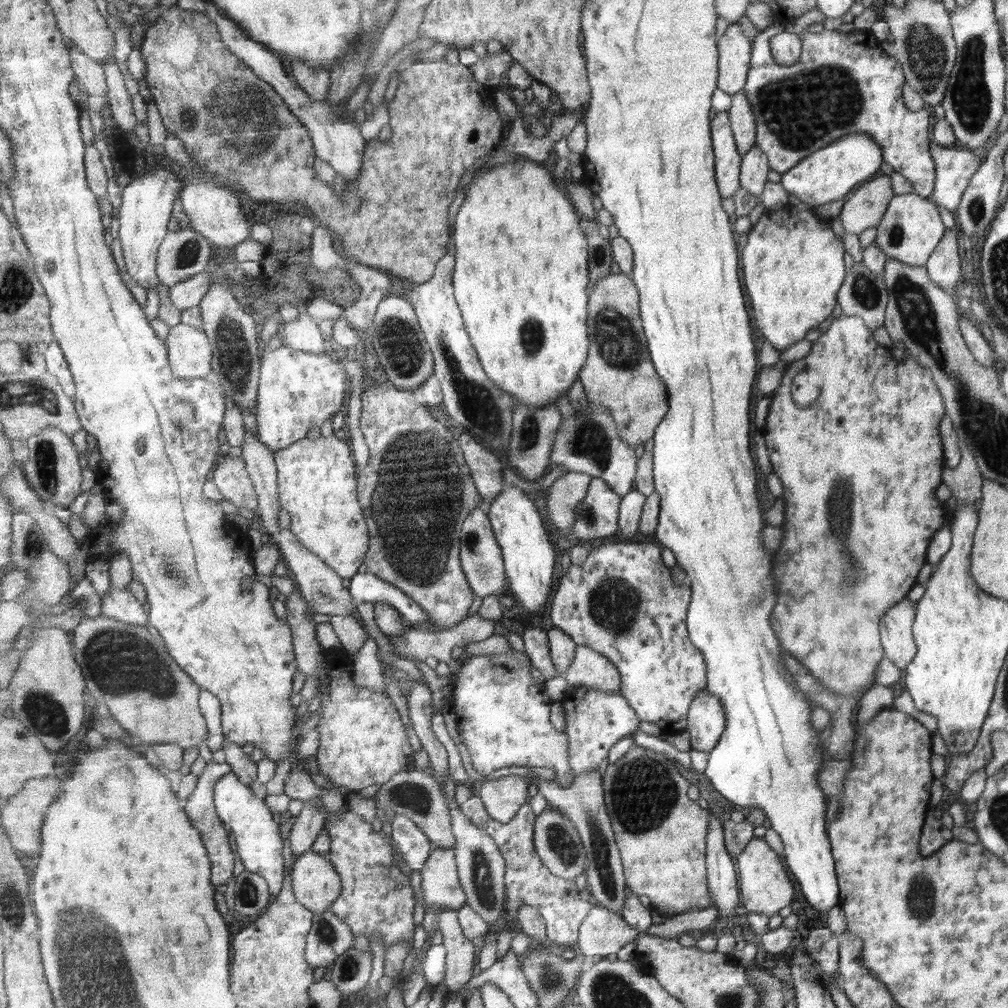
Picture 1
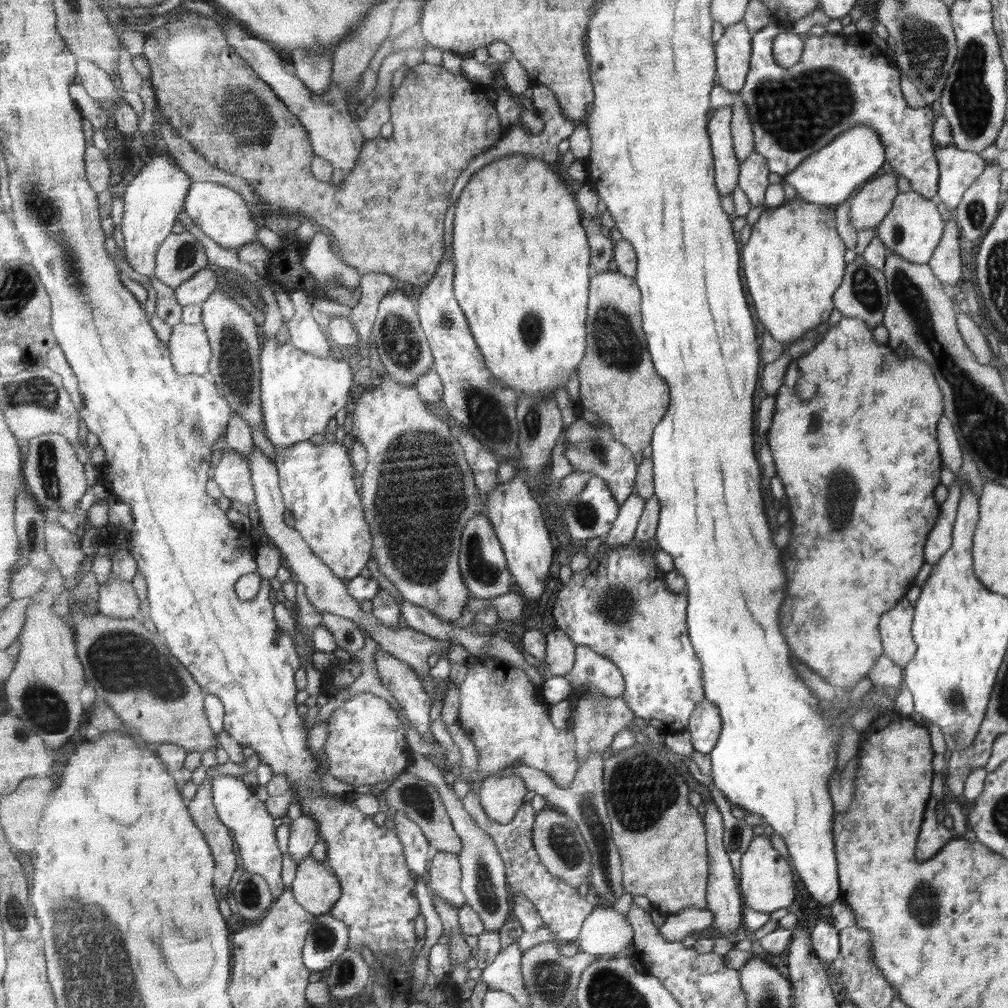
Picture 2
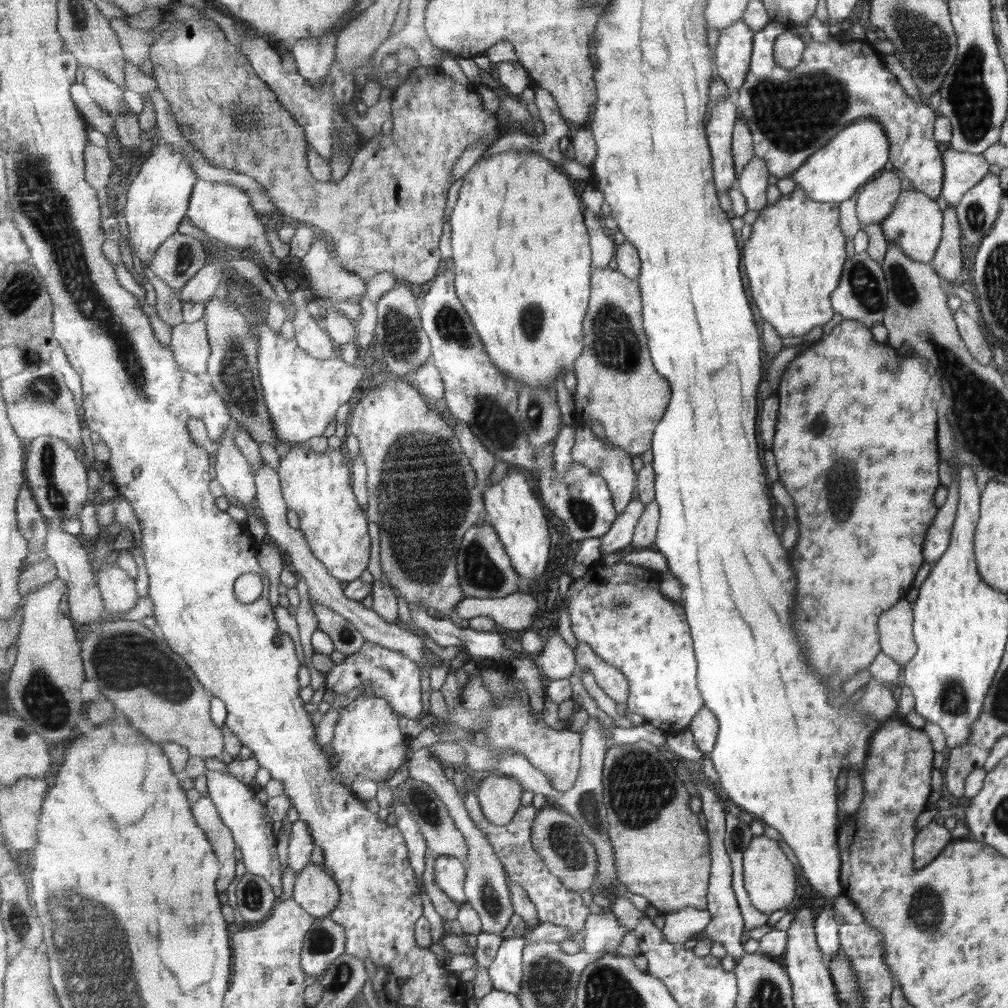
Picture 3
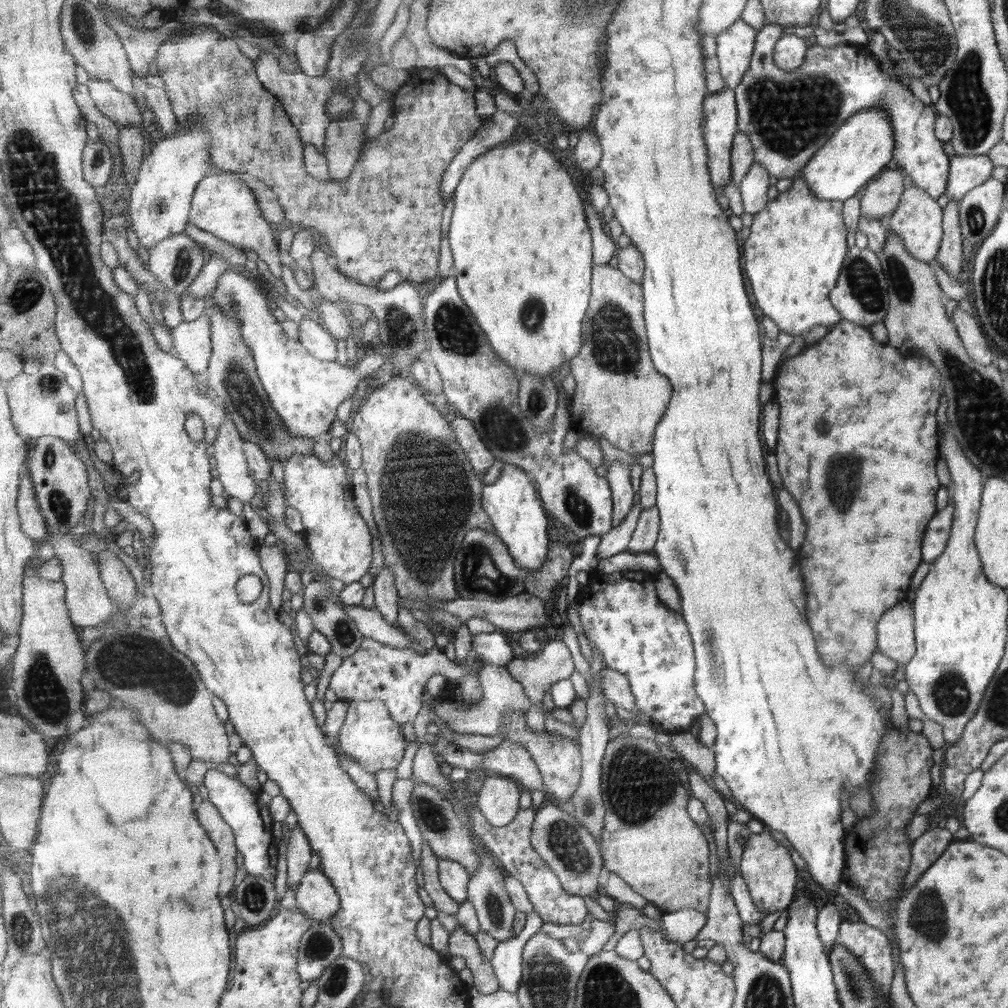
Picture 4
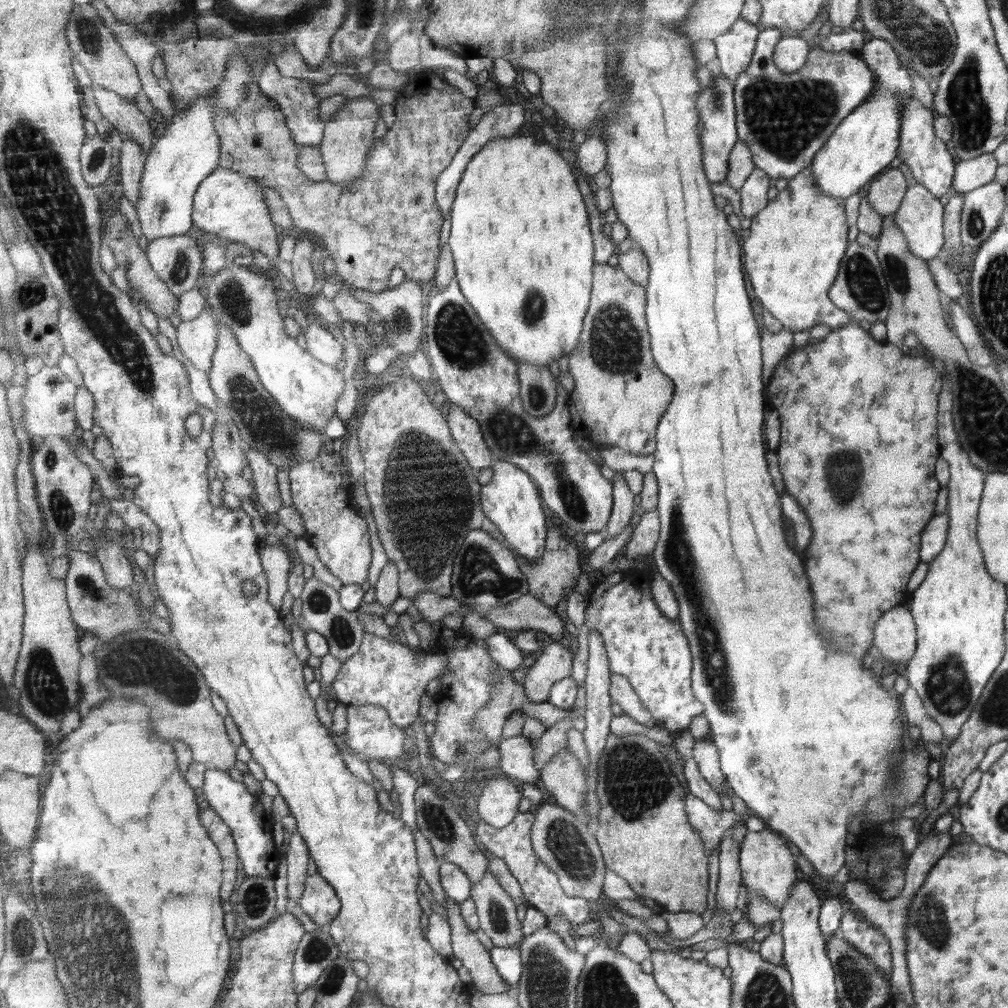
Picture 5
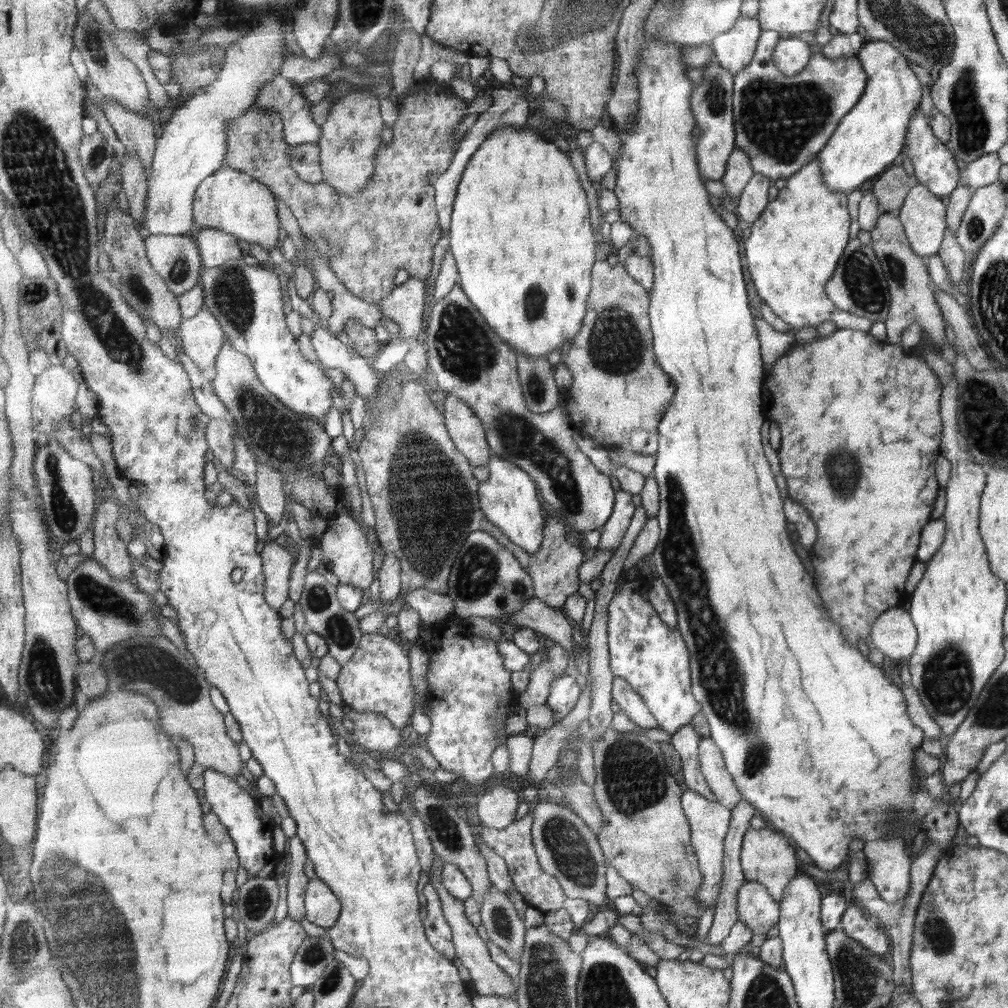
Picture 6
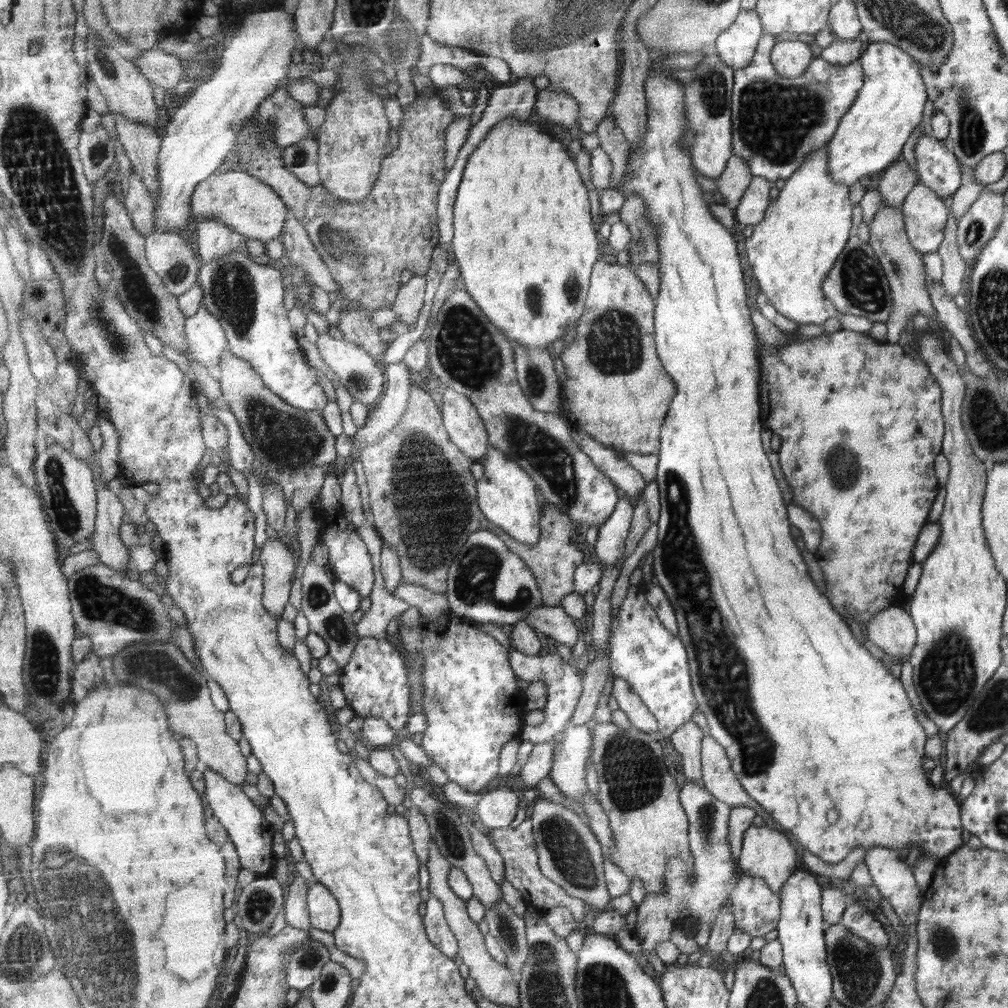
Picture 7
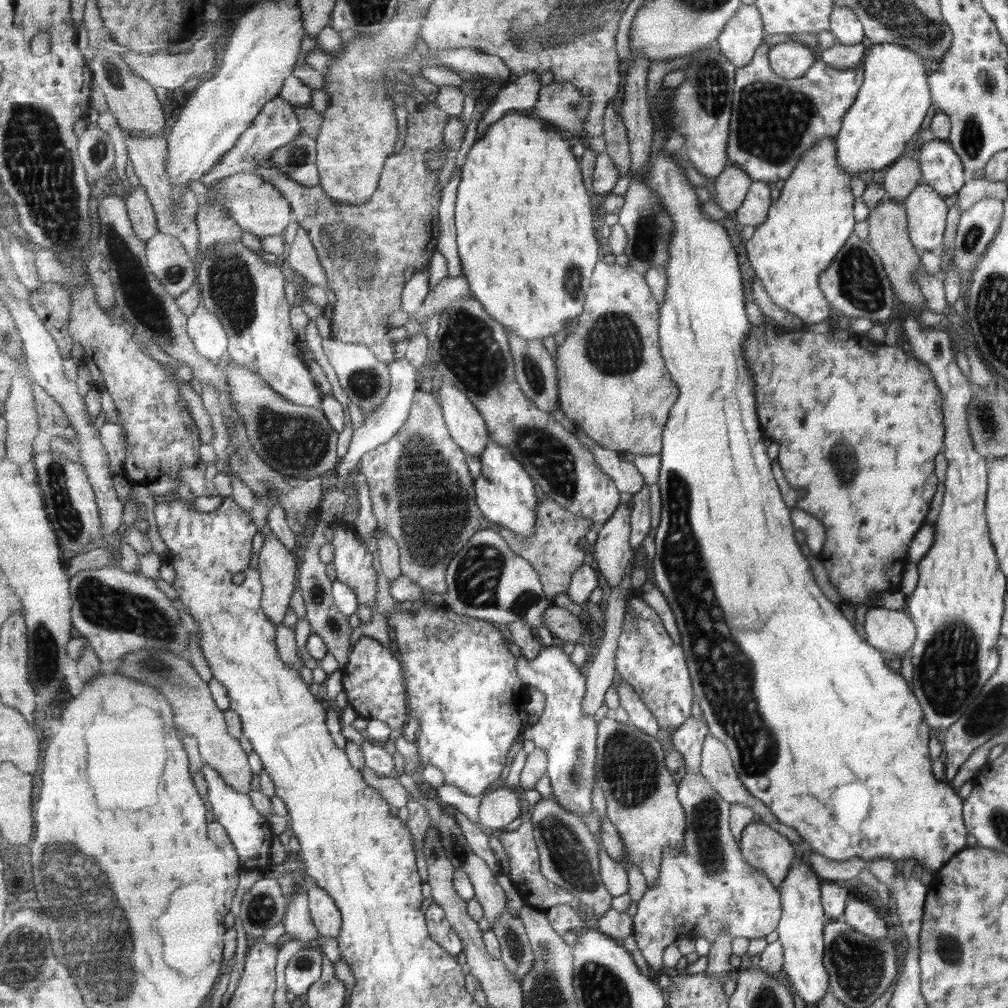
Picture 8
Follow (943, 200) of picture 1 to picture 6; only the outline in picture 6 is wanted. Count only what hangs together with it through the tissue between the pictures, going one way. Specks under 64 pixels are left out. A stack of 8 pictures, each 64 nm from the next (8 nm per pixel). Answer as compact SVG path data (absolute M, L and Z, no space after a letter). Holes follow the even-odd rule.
M996 153L979 155L973 162L960 164L959 183L973 190L993 184L997 180L999 166L1001 163Z

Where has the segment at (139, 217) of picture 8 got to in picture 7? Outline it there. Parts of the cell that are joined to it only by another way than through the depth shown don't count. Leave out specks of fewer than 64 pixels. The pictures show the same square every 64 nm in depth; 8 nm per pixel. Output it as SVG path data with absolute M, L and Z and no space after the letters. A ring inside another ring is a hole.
M131 163L131 175L127 178L129 182L129 191L123 199L128 213L134 219L136 229L145 236L155 231L156 204L154 198L150 195L143 179L134 172L134 166Z

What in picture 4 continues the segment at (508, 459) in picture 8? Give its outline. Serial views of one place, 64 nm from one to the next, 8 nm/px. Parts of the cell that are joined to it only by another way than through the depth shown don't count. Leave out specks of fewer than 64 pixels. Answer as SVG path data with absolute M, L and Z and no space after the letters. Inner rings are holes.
M504 463L500 475L491 485L484 485L483 508L490 515L497 534L511 551L512 557L523 570L534 573L546 564L549 544L549 518L541 497L527 478L522 468L511 463Z

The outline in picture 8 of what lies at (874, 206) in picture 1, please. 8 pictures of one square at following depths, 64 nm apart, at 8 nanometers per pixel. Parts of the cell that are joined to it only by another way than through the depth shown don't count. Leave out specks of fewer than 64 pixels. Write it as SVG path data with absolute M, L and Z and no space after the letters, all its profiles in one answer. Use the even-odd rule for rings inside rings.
M904 154L889 165L880 180L886 198L902 205L904 198L922 181L921 178L918 162Z

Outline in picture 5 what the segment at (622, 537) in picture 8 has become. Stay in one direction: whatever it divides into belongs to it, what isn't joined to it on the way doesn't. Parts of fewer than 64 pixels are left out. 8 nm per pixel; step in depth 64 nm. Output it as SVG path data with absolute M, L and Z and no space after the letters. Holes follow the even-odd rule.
M623 471L614 475L614 510L603 534L606 540L619 536L632 522L635 510L635 493L625 481Z

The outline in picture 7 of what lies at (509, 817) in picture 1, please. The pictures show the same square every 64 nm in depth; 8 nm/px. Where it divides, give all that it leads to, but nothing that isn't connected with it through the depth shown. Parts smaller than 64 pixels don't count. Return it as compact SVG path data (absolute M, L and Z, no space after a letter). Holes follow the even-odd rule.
M488 789L477 805L479 823L487 829L507 828L515 820L521 800L509 789Z

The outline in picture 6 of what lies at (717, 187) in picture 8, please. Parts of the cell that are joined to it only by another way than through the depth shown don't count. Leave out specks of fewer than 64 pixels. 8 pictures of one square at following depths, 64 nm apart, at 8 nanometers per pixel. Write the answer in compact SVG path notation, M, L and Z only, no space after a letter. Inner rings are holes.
M735 148L726 162L725 174L719 181L724 186L726 194L732 200L735 200L754 173L753 166L746 151Z

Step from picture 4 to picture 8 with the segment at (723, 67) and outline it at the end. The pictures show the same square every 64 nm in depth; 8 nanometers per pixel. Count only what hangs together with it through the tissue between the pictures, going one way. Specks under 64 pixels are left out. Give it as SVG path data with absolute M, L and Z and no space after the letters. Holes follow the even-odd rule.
M740 4L719 33L717 48L735 68L739 68L748 64L765 34L757 7L754 4Z

